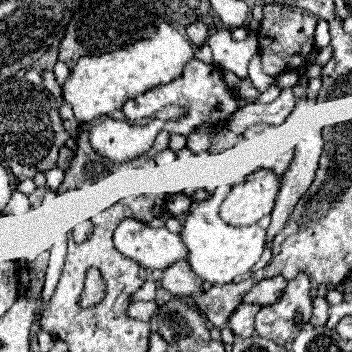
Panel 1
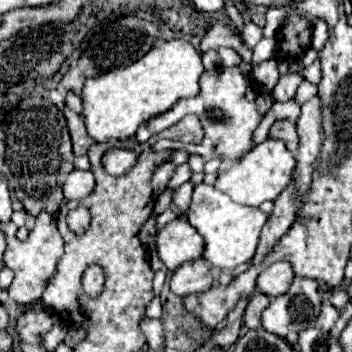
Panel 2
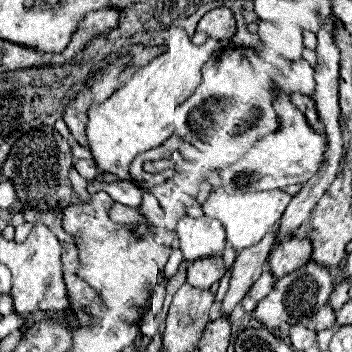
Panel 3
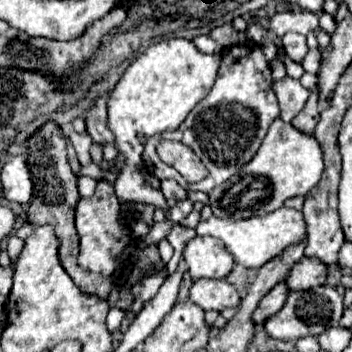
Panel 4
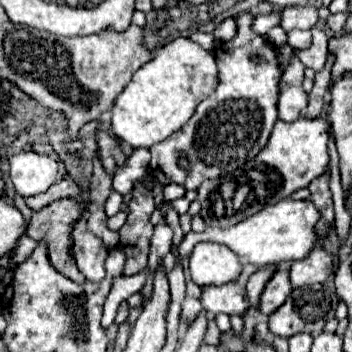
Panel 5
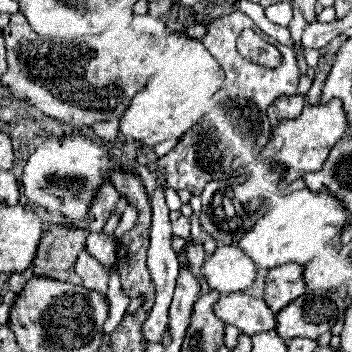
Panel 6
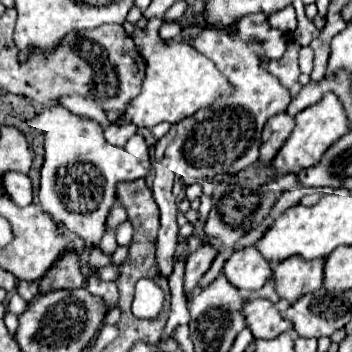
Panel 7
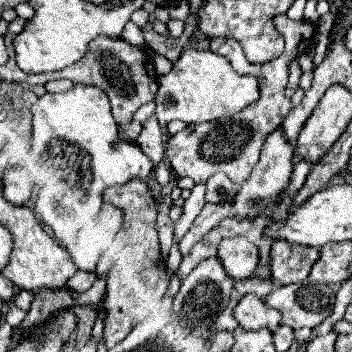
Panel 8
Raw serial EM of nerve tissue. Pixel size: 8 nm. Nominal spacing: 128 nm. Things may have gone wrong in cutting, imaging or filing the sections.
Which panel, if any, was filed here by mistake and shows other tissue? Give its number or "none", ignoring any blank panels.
none

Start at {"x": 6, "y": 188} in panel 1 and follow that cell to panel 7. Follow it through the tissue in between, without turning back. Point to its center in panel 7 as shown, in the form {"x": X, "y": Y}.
{"x": 84, "y": 159}

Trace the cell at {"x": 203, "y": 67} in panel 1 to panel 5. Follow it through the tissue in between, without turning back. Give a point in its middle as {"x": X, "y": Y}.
{"x": 231, "y": 127}

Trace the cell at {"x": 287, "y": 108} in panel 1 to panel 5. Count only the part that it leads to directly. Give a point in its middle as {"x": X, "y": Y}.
{"x": 300, "y": 40}

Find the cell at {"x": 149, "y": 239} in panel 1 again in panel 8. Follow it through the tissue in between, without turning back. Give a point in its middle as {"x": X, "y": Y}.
{"x": 240, "y": 257}

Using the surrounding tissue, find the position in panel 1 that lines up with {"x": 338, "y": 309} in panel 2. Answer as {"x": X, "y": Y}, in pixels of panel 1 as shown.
{"x": 336, "y": 313}

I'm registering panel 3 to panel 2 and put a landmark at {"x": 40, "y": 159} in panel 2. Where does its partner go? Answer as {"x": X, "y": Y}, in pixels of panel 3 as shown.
{"x": 40, "y": 171}

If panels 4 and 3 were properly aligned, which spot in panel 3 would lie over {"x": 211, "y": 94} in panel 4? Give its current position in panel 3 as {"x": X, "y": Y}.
{"x": 204, "y": 87}

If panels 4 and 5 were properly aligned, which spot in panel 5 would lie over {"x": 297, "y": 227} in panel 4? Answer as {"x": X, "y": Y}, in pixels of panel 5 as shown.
{"x": 293, "y": 224}

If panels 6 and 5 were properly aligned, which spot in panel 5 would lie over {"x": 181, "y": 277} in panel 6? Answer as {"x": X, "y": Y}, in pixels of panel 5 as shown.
{"x": 176, "y": 273}

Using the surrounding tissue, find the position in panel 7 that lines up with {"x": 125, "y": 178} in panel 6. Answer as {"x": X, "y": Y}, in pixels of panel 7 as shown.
{"x": 131, "y": 177}

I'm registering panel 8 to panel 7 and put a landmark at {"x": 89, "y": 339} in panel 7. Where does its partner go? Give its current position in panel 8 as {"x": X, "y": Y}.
{"x": 86, "y": 337}

